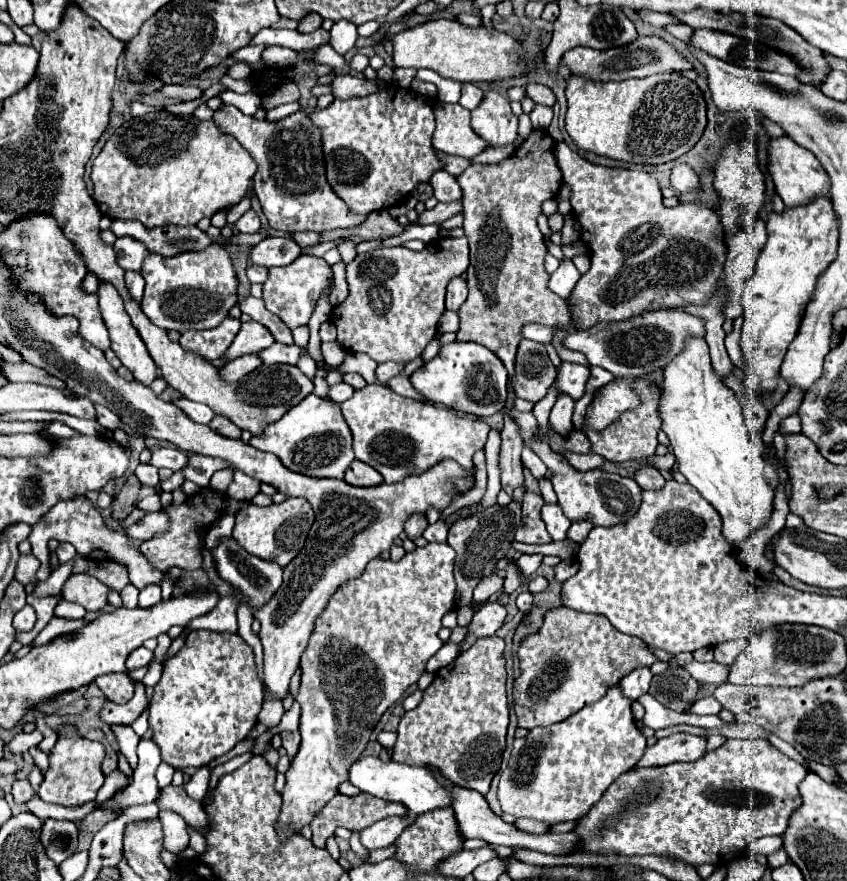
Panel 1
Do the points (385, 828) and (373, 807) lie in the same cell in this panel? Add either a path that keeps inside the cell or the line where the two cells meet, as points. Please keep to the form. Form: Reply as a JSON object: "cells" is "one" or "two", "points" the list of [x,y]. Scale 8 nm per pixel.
{"cells":"two","points":[[359,832],[377,823],[380,819],[393,816],[409,818],[410,815]]}

